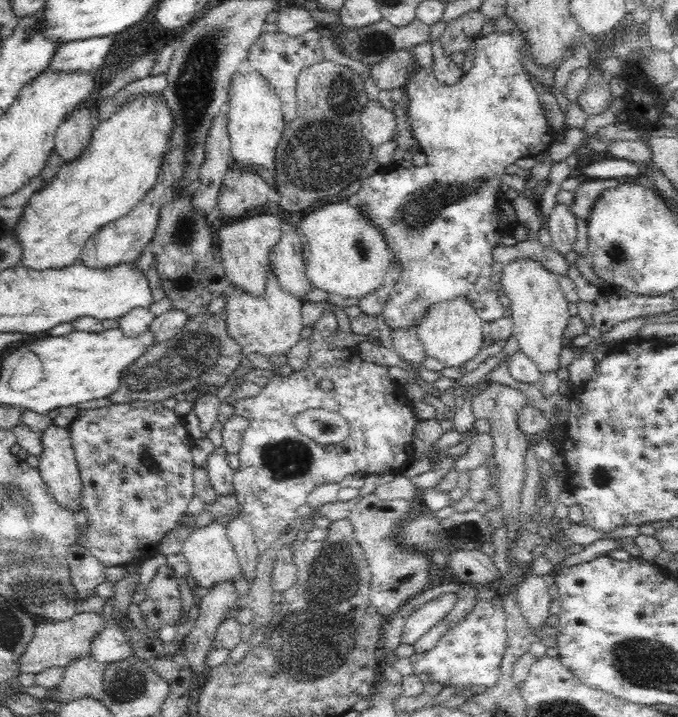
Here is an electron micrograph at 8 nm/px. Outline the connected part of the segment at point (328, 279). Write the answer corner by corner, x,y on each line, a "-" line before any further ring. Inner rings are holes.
356,196
304,212
300,216
299,228
304,232
308,262
306,275
313,286
327,293
360,300
382,284
392,264
390,249
384,233
360,209

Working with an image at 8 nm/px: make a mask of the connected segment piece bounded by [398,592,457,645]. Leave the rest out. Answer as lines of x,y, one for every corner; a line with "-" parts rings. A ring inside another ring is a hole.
446,592
446,594
442,594
420,606
407,618
402,629
402,637
398,643
414,645
432,627
443,620
450,610
453,610
456,601
457,594

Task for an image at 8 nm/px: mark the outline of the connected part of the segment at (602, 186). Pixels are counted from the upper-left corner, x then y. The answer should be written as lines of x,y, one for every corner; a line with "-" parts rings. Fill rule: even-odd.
601,177
582,180
574,191
574,202
569,206
571,213
578,218
587,218
598,198
611,186
612,180

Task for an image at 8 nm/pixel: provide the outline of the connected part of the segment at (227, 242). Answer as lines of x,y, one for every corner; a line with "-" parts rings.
247,214
231,221
217,221
216,238
220,248
221,260
227,278
246,293
263,295
266,284
266,274
270,263
272,247
278,244
281,235
281,221
274,214

